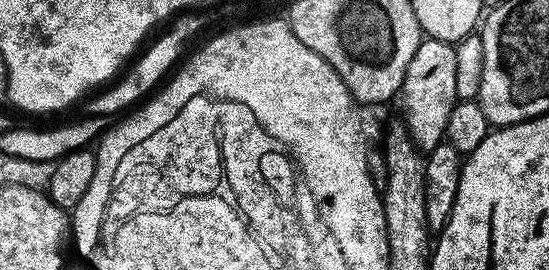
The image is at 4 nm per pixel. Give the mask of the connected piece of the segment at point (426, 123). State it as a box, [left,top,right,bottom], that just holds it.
[400,37,459,152]

